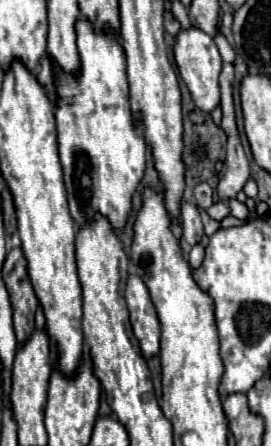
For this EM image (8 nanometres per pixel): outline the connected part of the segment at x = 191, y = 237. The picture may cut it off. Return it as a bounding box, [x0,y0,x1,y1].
[179,202,203,244]

